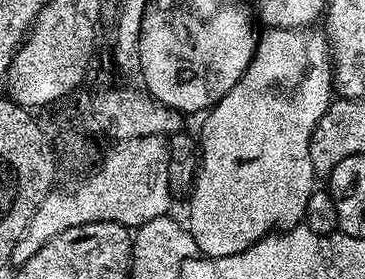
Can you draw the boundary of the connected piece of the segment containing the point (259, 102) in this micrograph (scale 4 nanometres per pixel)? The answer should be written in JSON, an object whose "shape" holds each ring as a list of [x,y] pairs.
{"shape":[[[267,28],[266,31],[258,37],[255,46],[255,57],[251,59],[251,65],[247,72],[225,94],[214,106],[206,113],[207,121],[203,124],[203,140],[201,136],[201,151],[199,153],[199,174],[195,177],[195,185],[189,193],[191,205],[187,208],[187,220],[185,227],[191,233],[195,243],[195,251],[200,257],[208,260],[225,258],[233,254],[241,254],[245,250],[252,248],[258,240],[264,236],[270,236],[278,233],[280,230],[288,228],[298,228],[303,224],[303,215],[305,206],[309,202],[311,193],[316,191],[317,177],[313,170],[313,162],[309,162],[309,142],[315,129],[315,124],[325,114],[325,110],[333,99],[333,73],[331,71],[331,46],[327,42],[327,37],[322,31],[311,32],[315,30],[304,30],[302,28]]]}

